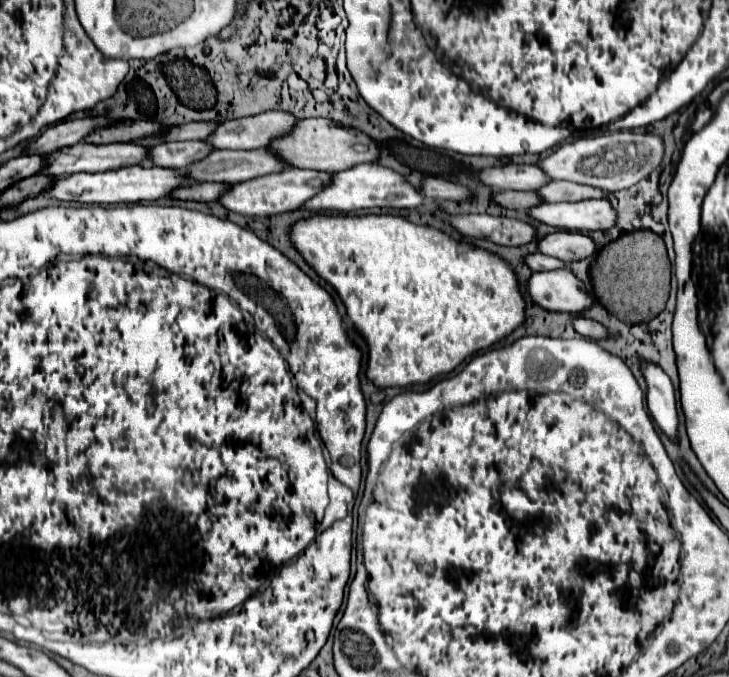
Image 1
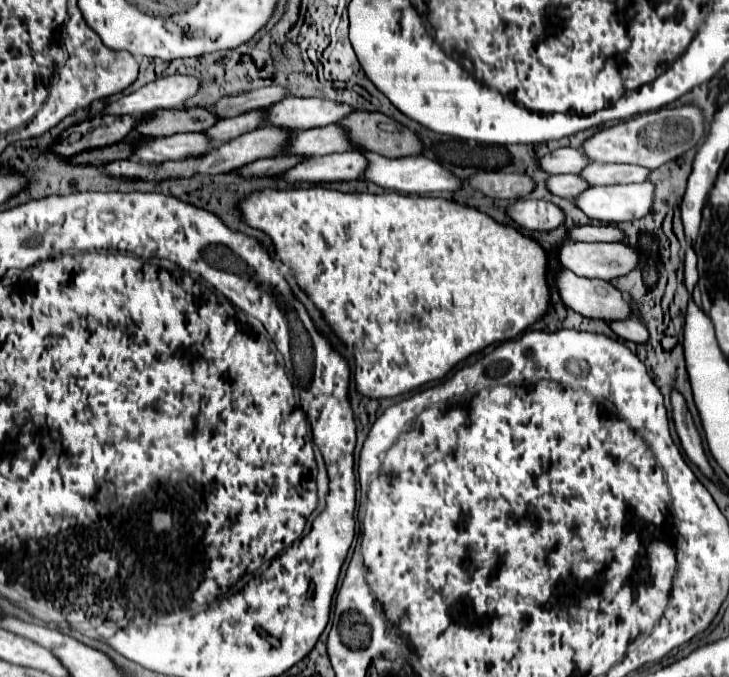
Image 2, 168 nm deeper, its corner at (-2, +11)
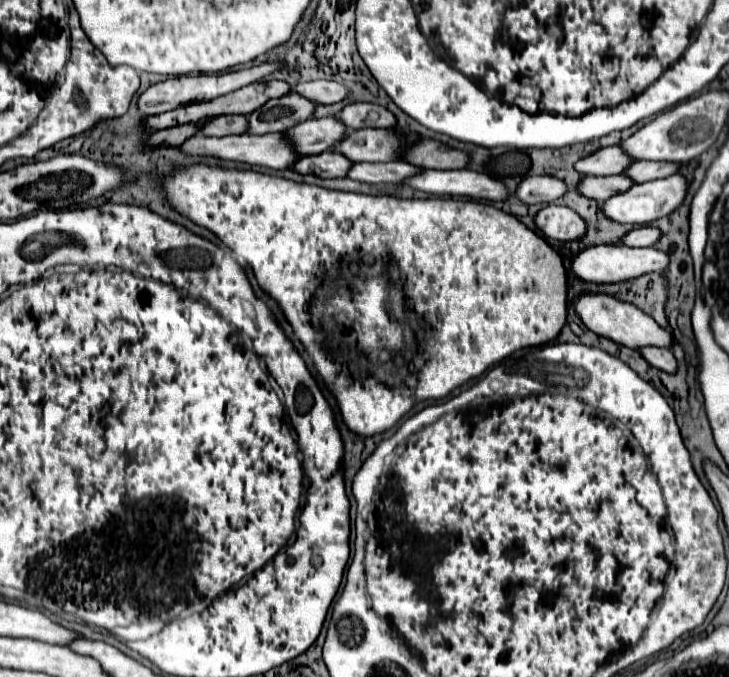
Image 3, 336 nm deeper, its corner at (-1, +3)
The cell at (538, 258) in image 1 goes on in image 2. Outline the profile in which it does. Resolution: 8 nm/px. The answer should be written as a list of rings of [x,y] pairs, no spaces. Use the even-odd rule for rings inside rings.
[[[567,241],[559,249],[559,261],[565,269],[581,277],[617,279],[629,275],[641,263],[637,247],[623,243],[581,243]]]

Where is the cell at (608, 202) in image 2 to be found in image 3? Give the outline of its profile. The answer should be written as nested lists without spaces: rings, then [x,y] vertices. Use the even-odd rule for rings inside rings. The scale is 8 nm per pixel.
[[[670,175],[666,179],[656,179],[640,185],[632,185],[626,193],[618,193],[602,203],[604,217],[616,221],[616,223],[630,223],[630,225],[648,225],[660,217],[670,215],[686,195],[686,179],[682,175]]]

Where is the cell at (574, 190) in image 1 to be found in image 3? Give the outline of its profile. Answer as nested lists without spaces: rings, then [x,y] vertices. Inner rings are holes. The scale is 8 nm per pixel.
[[[636,161],[622,175],[630,177],[630,181],[634,181],[634,183],[646,183],[646,181],[670,177],[676,171],[678,171],[676,163],[666,163],[666,161]]]

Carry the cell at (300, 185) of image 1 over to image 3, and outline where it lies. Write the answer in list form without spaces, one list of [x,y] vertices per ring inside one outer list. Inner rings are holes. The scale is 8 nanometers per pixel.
[[[388,161],[388,163],[354,163],[348,179],[362,183],[402,183],[406,177],[416,175],[420,169],[406,161]]]

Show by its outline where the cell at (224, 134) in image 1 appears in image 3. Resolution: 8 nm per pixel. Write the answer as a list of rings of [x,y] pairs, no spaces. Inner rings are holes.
[[[348,103],[340,113],[338,121],[346,121],[350,129],[364,129],[364,127],[394,127],[396,119],[390,111],[374,103]]]

